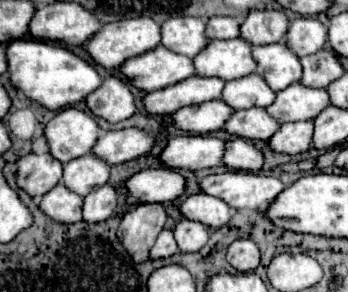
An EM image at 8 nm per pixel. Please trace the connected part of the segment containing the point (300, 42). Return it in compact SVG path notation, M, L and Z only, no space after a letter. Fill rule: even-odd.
M298 18L288 28L288 46L302 58L318 52L328 40L328 28L316 18Z

